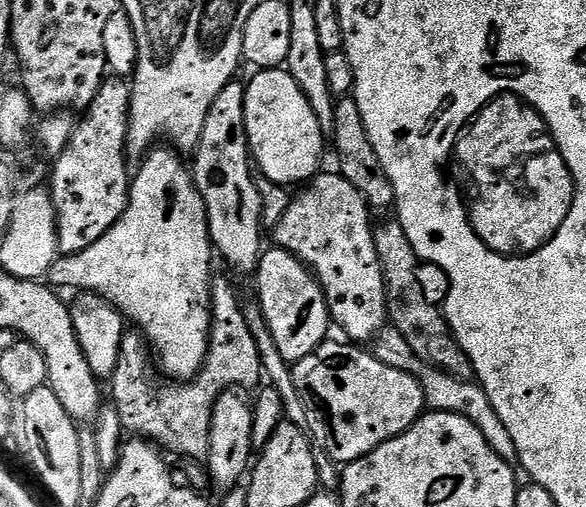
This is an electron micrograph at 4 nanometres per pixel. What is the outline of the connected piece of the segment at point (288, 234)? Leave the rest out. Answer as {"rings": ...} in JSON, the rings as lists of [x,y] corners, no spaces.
{"rings":[[[320,173],[302,188],[298,196],[292,198],[285,217],[273,228],[274,246],[283,247],[293,257],[300,259],[308,271],[319,280],[319,288],[327,298],[327,311],[331,314],[332,324],[344,331],[348,340],[359,345],[372,342],[388,326],[387,317],[387,282],[377,257],[375,232],[373,230],[372,212],[363,199],[363,194],[354,185],[338,173],[326,175]]]}

